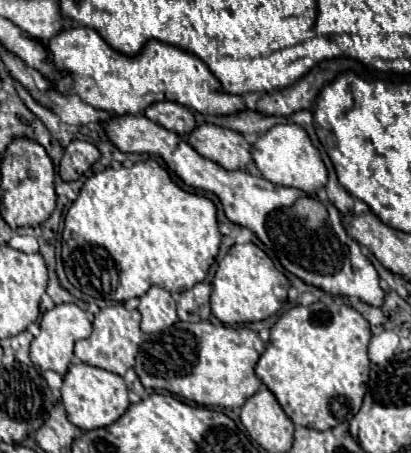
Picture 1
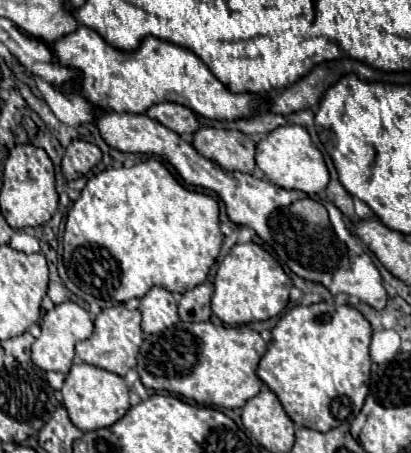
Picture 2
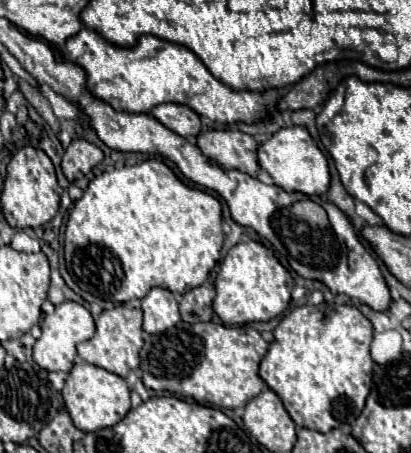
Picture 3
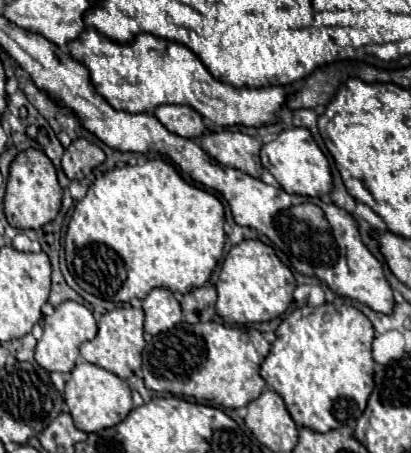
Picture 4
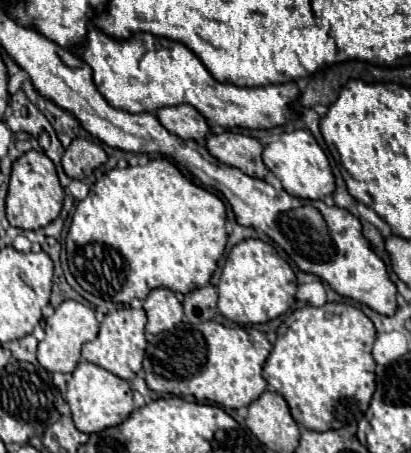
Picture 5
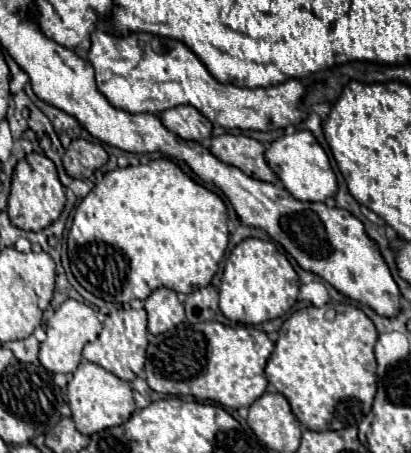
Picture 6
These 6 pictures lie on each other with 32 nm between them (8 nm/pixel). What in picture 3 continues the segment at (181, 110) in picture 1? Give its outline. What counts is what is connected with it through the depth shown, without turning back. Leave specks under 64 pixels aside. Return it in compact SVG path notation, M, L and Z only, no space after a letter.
M160 104L150 112L154 118L158 118L168 130L176 132L182 138L194 140L202 132L202 120L200 116L182 104Z

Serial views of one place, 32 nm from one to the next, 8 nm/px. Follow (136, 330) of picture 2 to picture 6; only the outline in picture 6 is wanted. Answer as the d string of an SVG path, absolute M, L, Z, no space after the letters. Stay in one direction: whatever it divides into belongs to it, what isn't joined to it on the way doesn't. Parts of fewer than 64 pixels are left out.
M118 310L104 320L104 330L100 336L84 346L84 358L106 368L114 376L132 382L136 376L144 372L144 358L148 348L148 328L146 328L146 312L144 310Z

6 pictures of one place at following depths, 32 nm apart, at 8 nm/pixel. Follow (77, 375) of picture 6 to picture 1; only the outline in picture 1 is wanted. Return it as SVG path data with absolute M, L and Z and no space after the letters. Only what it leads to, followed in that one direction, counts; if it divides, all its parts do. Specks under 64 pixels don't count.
M78 362L72 364L64 376L62 384L62 402L68 412L68 420L78 426L80 430L94 430L94 428L104 428L114 424L130 406L128 402L128 388L122 376Z

